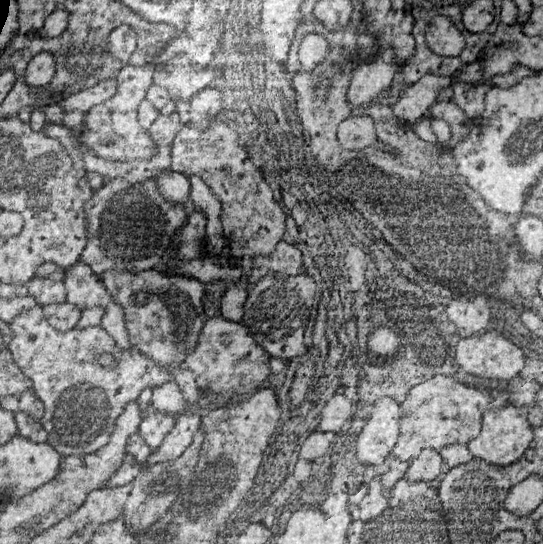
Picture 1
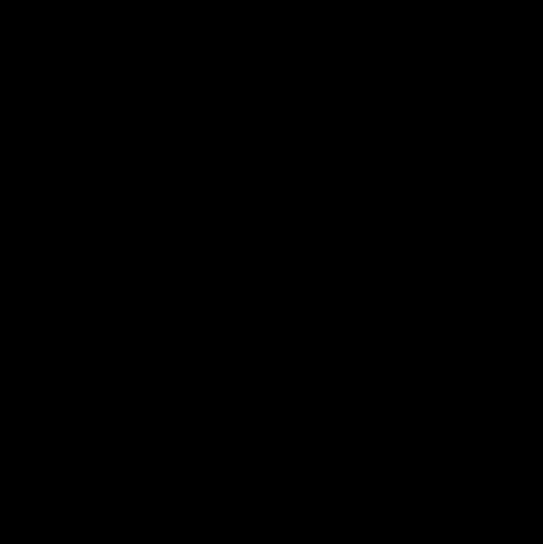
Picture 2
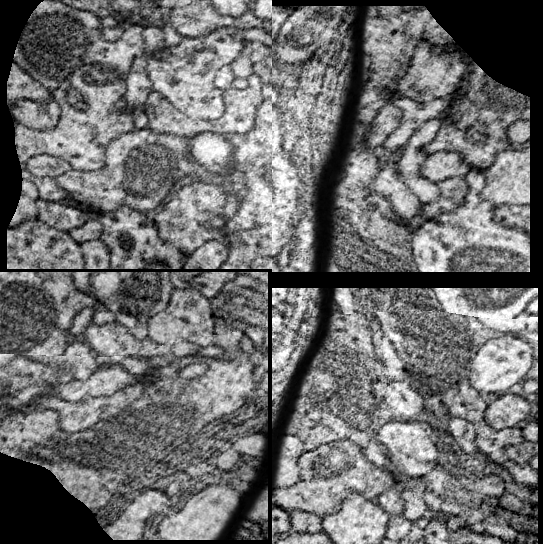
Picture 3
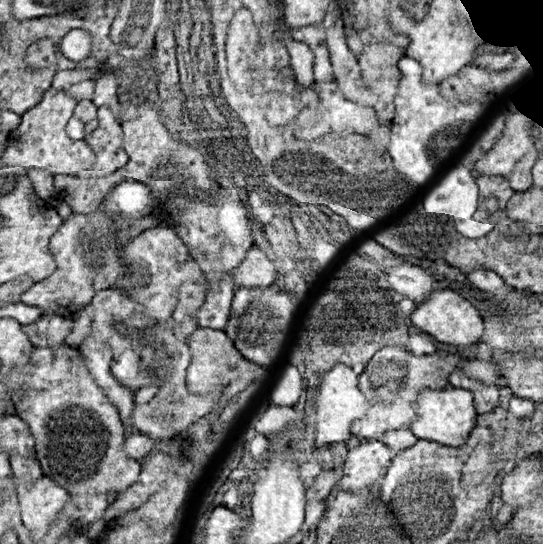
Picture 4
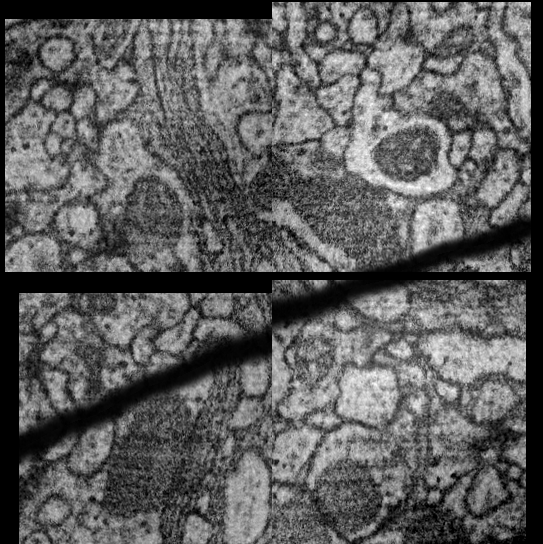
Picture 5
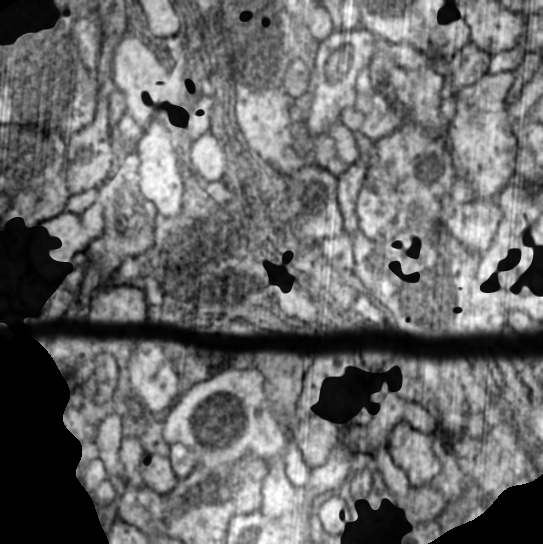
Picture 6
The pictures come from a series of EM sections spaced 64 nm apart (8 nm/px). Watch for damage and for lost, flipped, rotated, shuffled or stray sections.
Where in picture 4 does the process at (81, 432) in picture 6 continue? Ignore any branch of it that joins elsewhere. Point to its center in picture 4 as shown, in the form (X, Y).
(537, 208)

